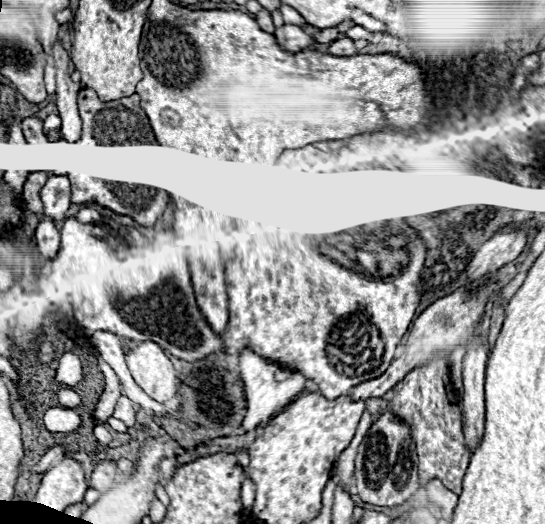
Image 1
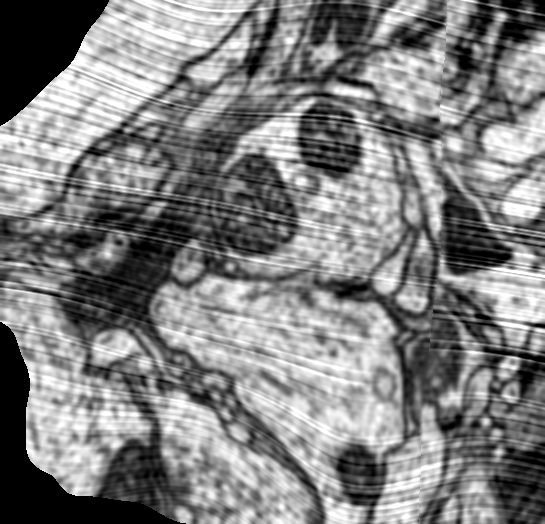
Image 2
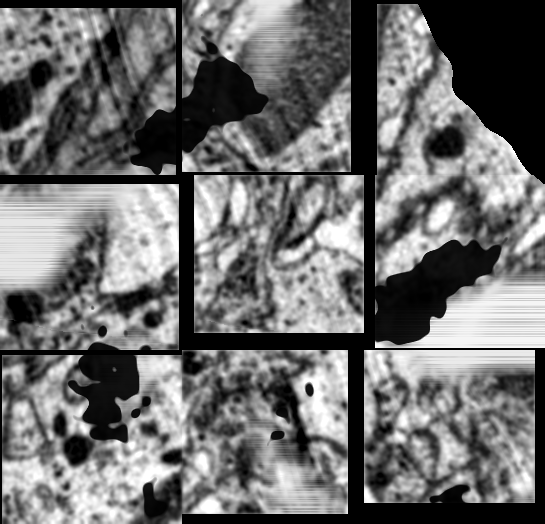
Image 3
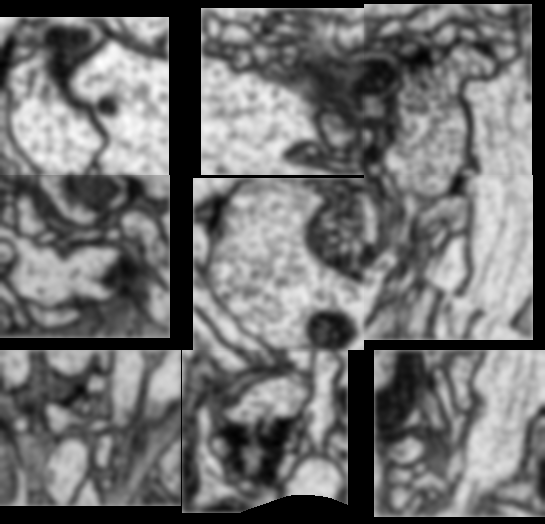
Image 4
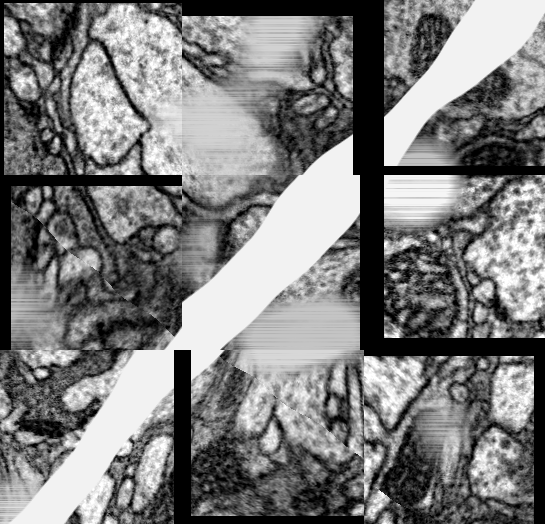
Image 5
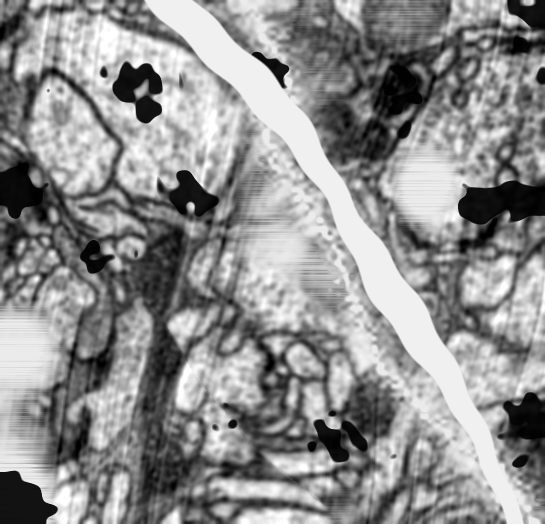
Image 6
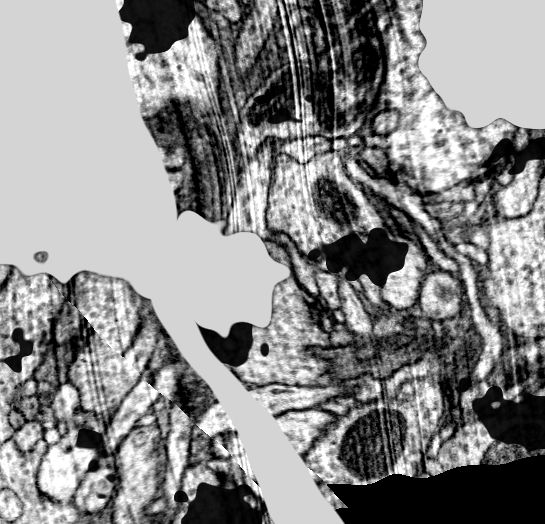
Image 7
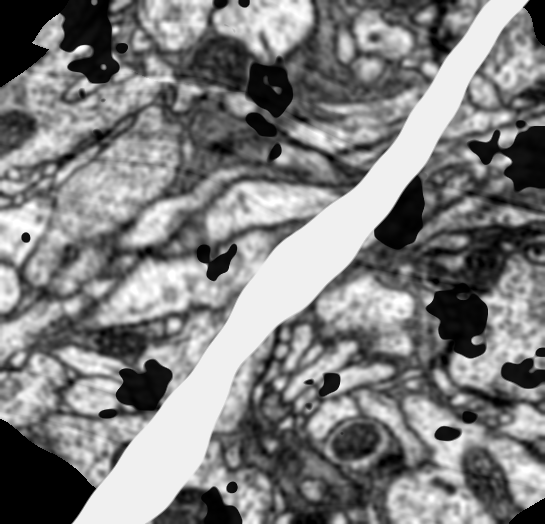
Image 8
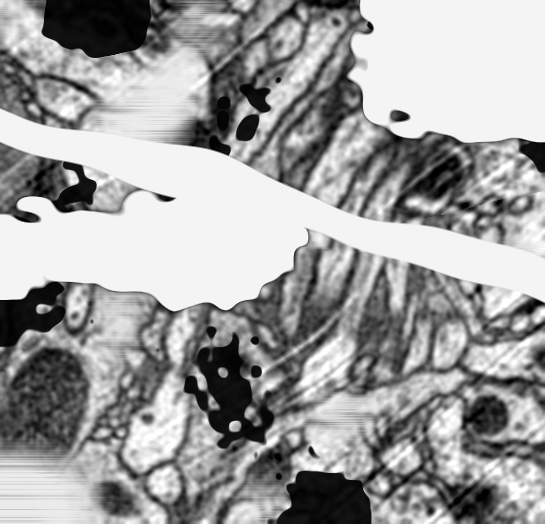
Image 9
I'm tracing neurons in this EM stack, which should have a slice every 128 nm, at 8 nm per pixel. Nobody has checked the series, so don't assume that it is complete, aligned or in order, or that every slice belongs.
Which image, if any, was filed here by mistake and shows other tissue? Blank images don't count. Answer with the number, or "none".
3

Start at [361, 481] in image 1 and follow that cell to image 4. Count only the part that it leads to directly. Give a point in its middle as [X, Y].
[390, 400]

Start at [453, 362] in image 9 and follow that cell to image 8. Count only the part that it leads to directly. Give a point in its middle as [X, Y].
[374, 370]

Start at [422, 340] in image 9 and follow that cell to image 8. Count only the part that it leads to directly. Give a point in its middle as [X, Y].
[334, 358]

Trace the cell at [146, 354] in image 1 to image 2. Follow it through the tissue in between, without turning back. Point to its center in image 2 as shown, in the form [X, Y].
[523, 205]

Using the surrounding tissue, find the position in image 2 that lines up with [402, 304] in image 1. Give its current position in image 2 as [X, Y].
[265, 141]

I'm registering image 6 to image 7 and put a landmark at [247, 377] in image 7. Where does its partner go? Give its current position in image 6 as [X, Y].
[205, 459]

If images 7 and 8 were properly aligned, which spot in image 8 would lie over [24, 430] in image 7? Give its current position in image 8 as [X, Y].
[9, 180]

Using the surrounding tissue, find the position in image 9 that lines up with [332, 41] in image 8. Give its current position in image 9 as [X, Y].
[253, 57]

